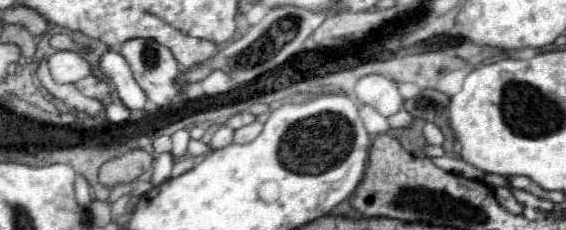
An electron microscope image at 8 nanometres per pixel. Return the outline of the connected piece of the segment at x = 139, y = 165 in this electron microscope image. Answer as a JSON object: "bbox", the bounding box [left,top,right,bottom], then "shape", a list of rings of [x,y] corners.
{"bbox":[100,149,154,187],"shape":[[[130,149],[124,155],[106,161],[100,167],[100,183],[114,187],[118,183],[134,181],[136,177],[140,177],[144,171],[148,171],[152,167],[152,161],[154,161],[154,157],[148,151]]]}

